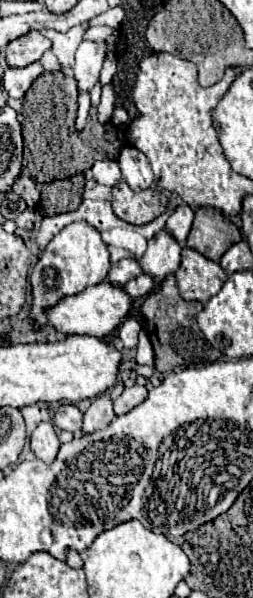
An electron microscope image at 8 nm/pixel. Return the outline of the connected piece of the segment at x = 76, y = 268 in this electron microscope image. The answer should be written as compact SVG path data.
M86 221L70 223L64 227L44 249L42 257L32 269L30 275L30 285L32 285L32 309L30 309L30 323L36 325L48 325L46 313L42 309L50 309L56 305L60 299L68 295L82 293L88 285L102 283L108 275L110 269L110 253L106 243L102 241L100 233L90 227Z

